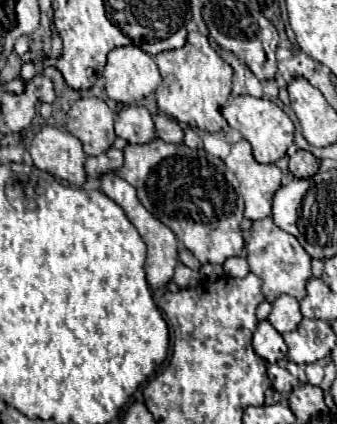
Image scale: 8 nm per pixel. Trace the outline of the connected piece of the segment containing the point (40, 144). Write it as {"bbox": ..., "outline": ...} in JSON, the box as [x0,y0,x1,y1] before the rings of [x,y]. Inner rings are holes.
{"bbox":[29,125,87,187],"outline":[[[45,125],[29,143],[33,165],[51,173],[71,185],[81,187],[85,183],[83,163],[87,159],[81,141],[63,129]]]}

